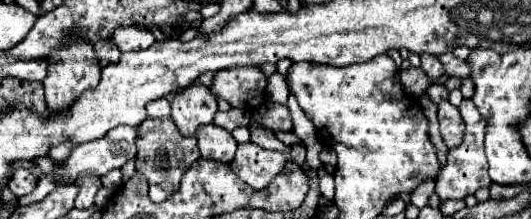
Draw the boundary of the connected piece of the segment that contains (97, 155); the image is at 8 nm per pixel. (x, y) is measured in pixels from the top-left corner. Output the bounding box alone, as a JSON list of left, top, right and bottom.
[53,125,135,185]

